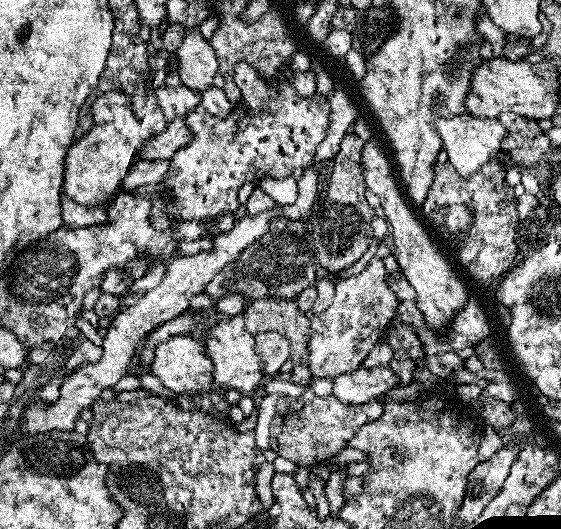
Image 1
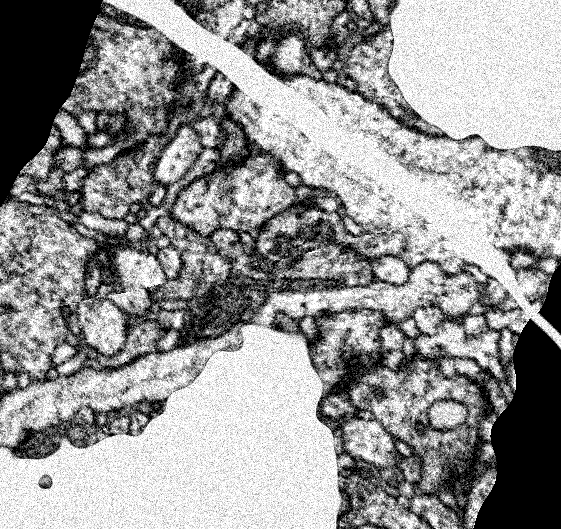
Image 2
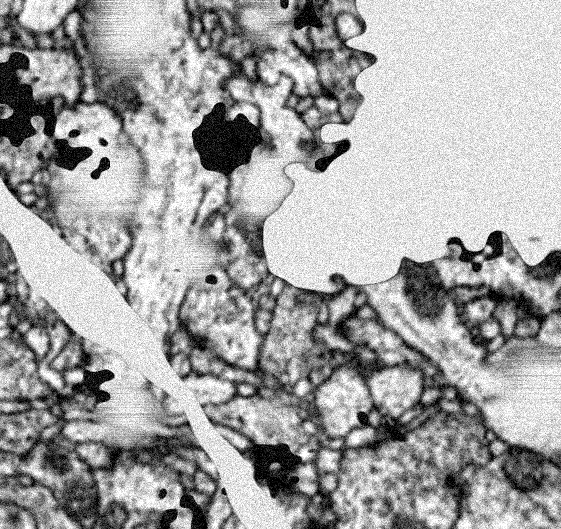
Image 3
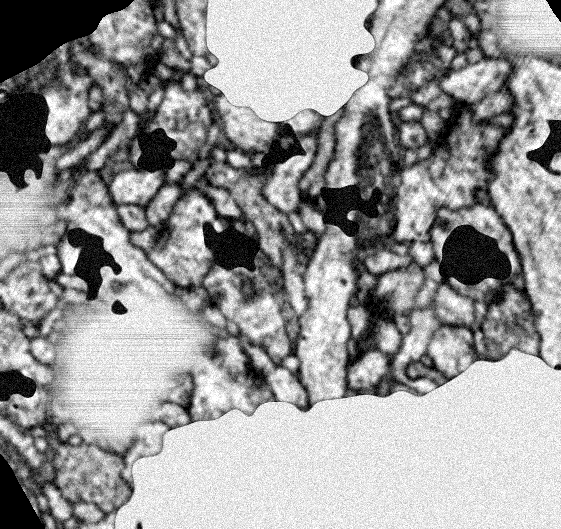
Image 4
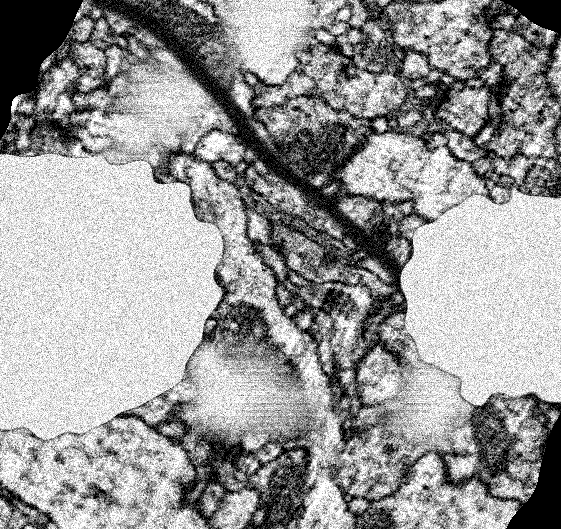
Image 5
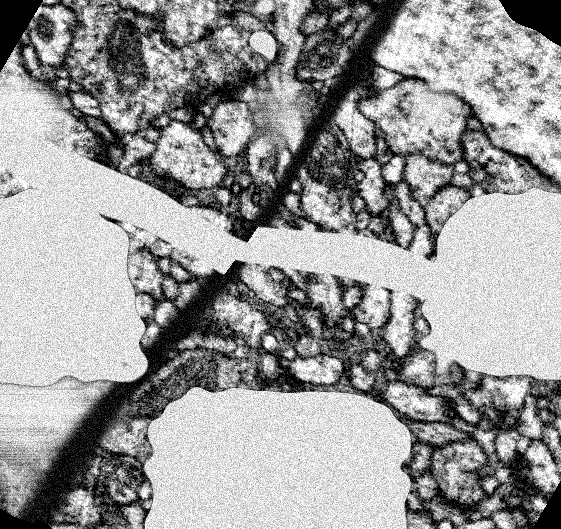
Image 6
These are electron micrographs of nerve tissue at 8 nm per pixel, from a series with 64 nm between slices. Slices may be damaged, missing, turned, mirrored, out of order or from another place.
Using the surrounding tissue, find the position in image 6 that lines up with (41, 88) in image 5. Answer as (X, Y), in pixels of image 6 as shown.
(507, 460)

